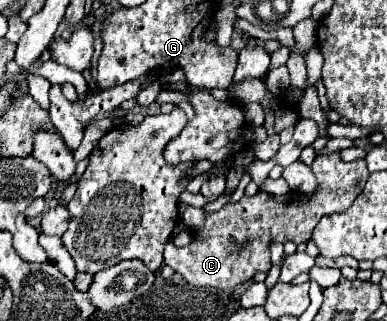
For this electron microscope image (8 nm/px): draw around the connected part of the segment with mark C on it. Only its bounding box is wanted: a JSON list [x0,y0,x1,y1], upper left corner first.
[165,153,369,287]

